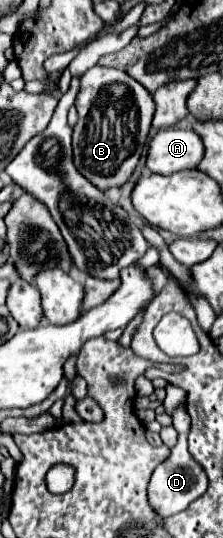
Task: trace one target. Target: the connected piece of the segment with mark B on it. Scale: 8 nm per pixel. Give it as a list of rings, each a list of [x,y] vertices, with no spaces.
[[[93,66],[79,78],[75,108],[79,112],[79,122],[73,128],[73,164],[101,190],[125,184],[149,136],[155,112],[151,94],[121,70]]]

